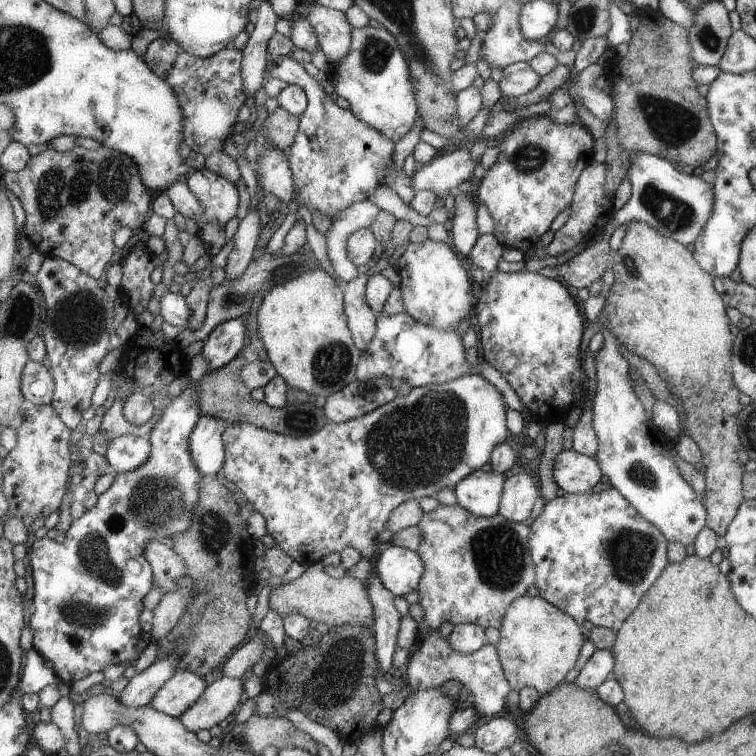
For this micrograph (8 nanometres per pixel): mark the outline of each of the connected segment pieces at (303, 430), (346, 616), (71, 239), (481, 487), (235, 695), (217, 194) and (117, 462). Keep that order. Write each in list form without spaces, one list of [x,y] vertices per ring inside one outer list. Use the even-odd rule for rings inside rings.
[[[239,353],[215,370],[209,372],[207,376],[203,376],[201,384],[197,386],[197,394],[199,394],[199,402],[201,402],[201,414],[209,414],[209,416],[217,416],[226,421],[226,423],[245,423],[264,428],[265,430],[276,432],[282,435],[292,435],[293,437],[304,437],[308,434],[317,432],[325,422],[327,422],[322,408],[317,408],[313,404],[305,401],[304,403],[286,403],[281,408],[269,407],[263,401],[255,401],[249,395],[249,390],[243,382],[241,382],[241,368],[243,368],[245,360],[239,356]]]
[[[321,562],[305,566],[305,570],[299,577],[275,589],[271,588],[268,606],[276,610],[281,616],[297,612],[297,614],[305,616],[308,621],[313,623],[323,622],[328,627],[361,624],[361,626],[369,628],[371,622],[373,622],[373,606],[369,602],[365,588],[361,586],[361,581],[355,580],[348,574],[341,578],[331,578],[328,574],[325,574]]]
[[[73,145],[69,151],[64,152],[56,151],[50,146],[43,148],[37,155],[29,158],[23,170],[4,171],[1,174],[1,182],[22,206],[25,215],[22,231],[35,251],[43,257],[64,259],[69,265],[76,266],[94,280],[103,275],[107,262],[115,252],[111,244],[113,232],[123,226],[137,228],[145,218],[151,200],[151,194],[147,196],[147,188],[139,178],[133,159],[103,145],[92,150]]]
[[[480,468],[455,485],[456,504],[476,516],[490,517],[500,509],[500,496],[504,489],[505,474],[484,472]]]
[[[220,678],[209,684],[195,702],[179,716],[179,722],[193,733],[219,724],[244,700],[243,678]]]
[[[205,167],[190,170],[183,181],[203,208],[201,212],[207,222],[219,222],[221,230],[235,216],[239,196],[233,183]]]
[[[122,434],[108,442],[104,457],[109,469],[119,474],[141,466],[151,450],[151,443],[145,437]]]

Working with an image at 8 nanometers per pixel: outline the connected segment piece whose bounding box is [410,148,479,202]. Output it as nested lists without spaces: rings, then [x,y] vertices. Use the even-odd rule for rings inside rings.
[[[452,148],[435,155],[427,164],[420,165],[411,178],[411,190],[431,190],[439,202],[448,194],[455,194],[457,186],[469,180],[479,158],[473,161],[468,148]]]

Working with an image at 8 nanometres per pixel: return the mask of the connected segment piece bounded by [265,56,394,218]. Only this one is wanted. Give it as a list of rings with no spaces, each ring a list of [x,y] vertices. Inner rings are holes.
[[[269,58],[265,65],[265,72],[269,78],[285,80],[287,85],[297,85],[306,94],[306,107],[299,117],[295,140],[288,147],[287,159],[289,170],[292,171],[292,182],[297,192],[297,200],[309,210],[317,210],[327,218],[337,216],[343,208],[365,200],[372,194],[377,186],[383,185],[383,168],[391,162],[394,142],[383,133],[375,130],[369,124],[356,118],[349,109],[345,110],[337,106],[326,94],[320,85],[319,77],[310,68],[305,67],[291,58]]]

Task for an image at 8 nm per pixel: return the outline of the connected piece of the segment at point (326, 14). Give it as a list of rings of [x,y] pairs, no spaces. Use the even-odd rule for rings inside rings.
[[[317,3],[311,4],[305,11],[307,22],[311,24],[317,36],[319,48],[323,52],[328,62],[339,62],[346,52],[349,52],[349,43],[351,42],[351,29],[352,26],[346,21],[344,12],[328,9],[318,5]]]

